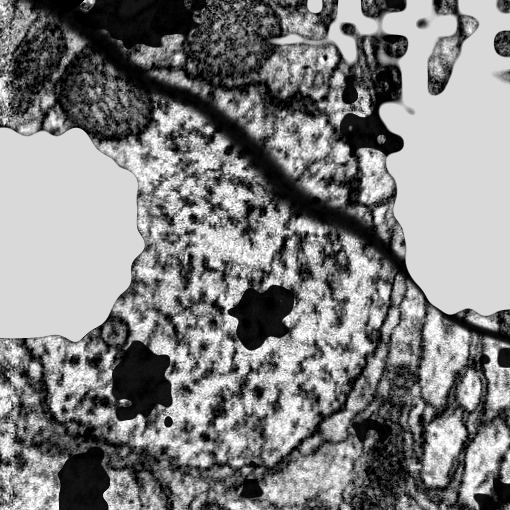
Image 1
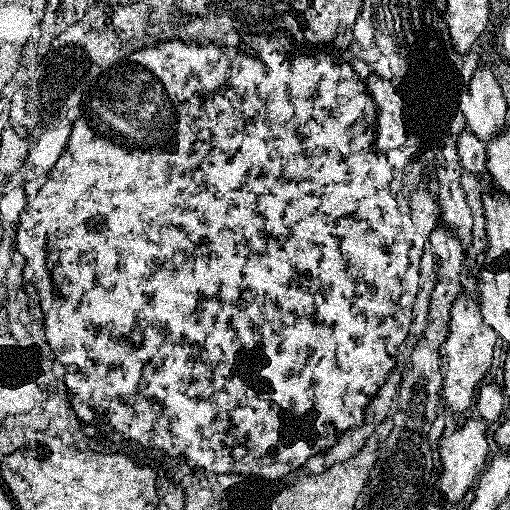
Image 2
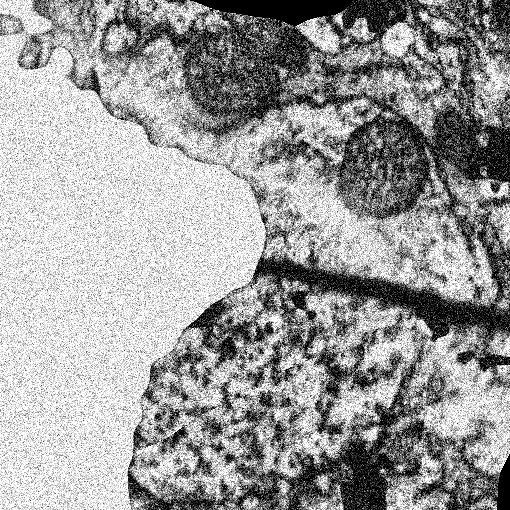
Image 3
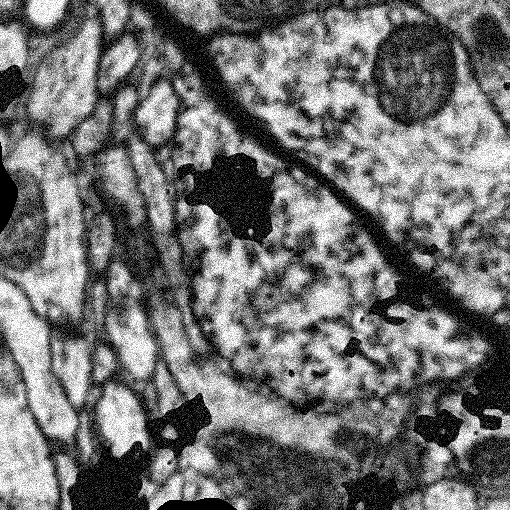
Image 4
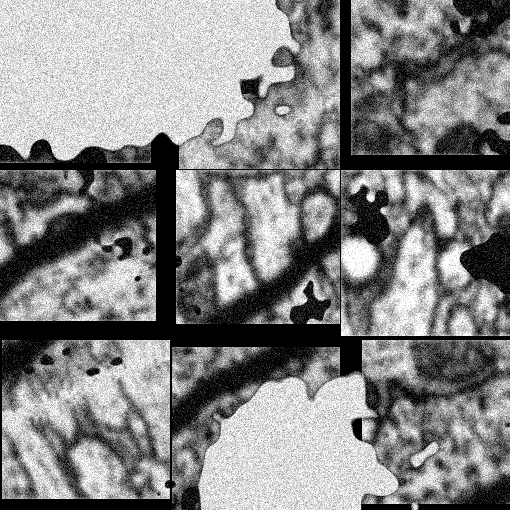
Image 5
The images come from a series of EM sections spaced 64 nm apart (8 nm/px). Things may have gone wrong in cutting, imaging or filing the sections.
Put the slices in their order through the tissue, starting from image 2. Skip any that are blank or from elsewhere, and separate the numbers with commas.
2, 1, 3, 4, 5

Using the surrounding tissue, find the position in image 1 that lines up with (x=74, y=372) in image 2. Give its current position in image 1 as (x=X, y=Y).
(x=53, y=374)

